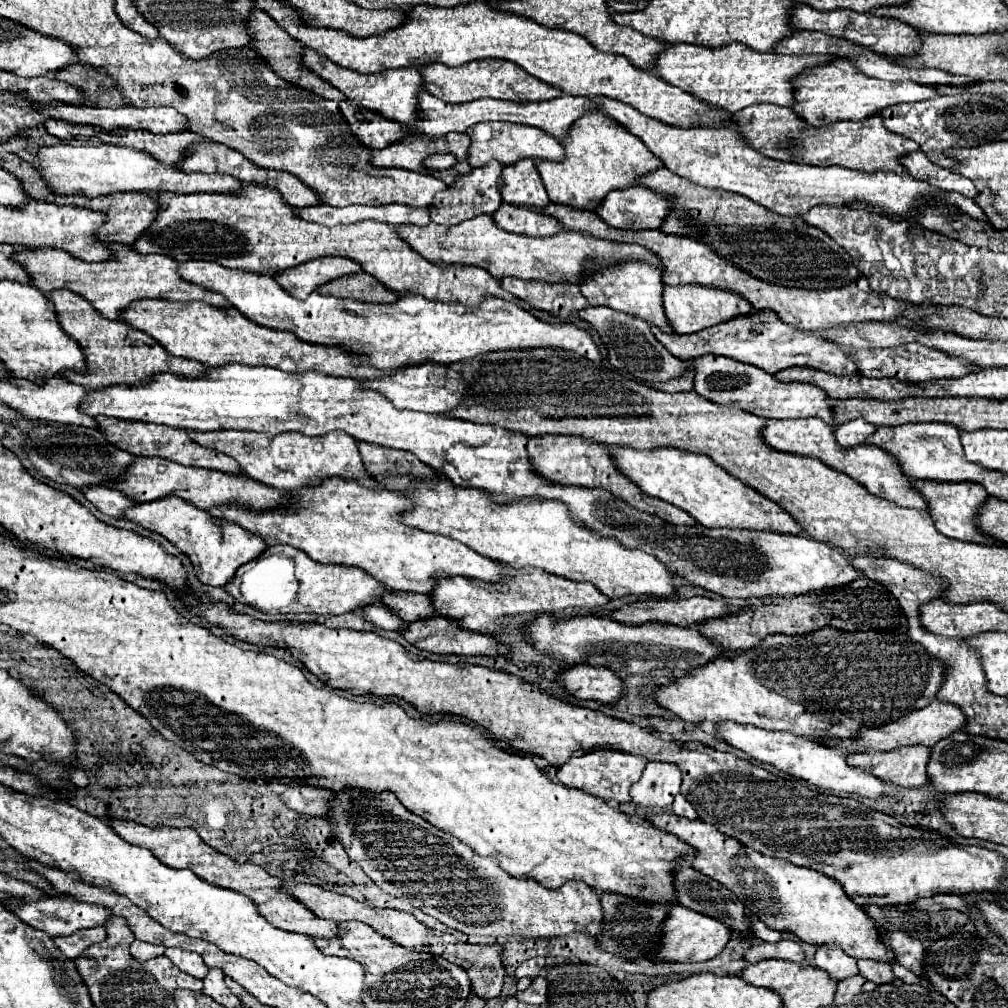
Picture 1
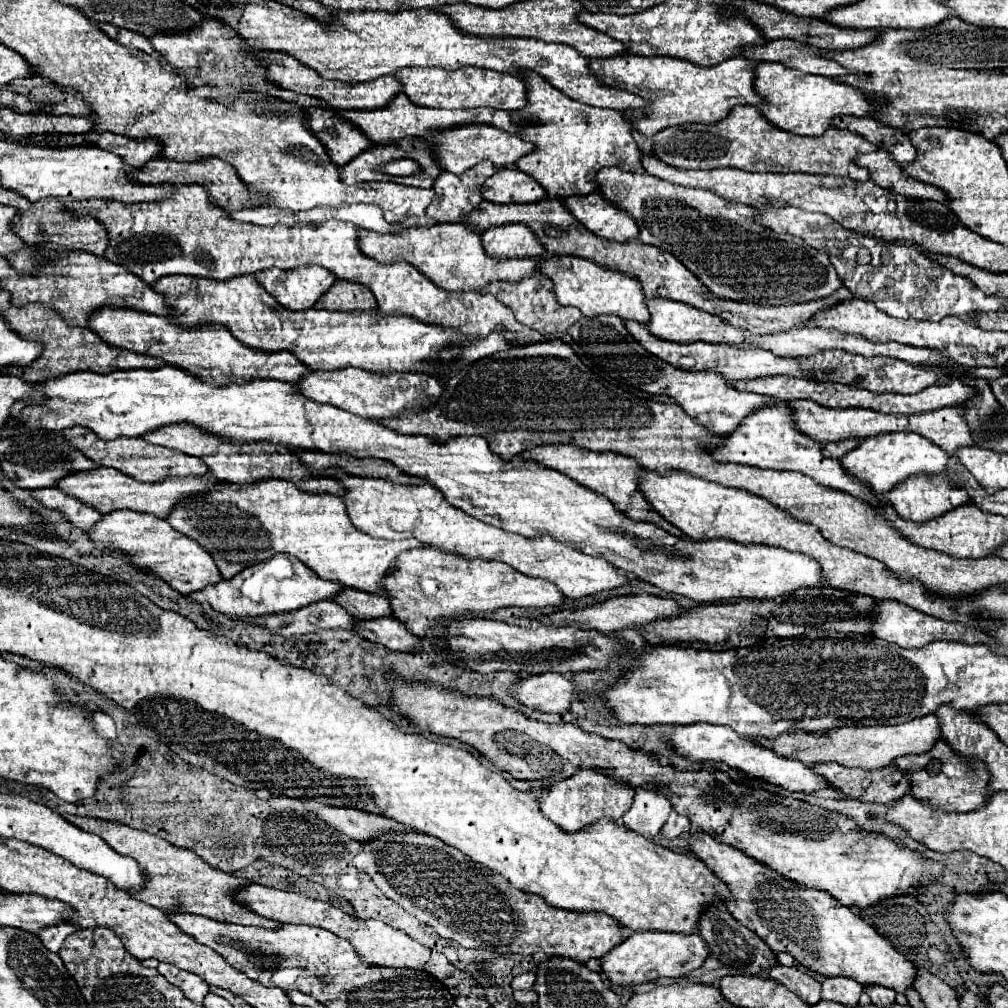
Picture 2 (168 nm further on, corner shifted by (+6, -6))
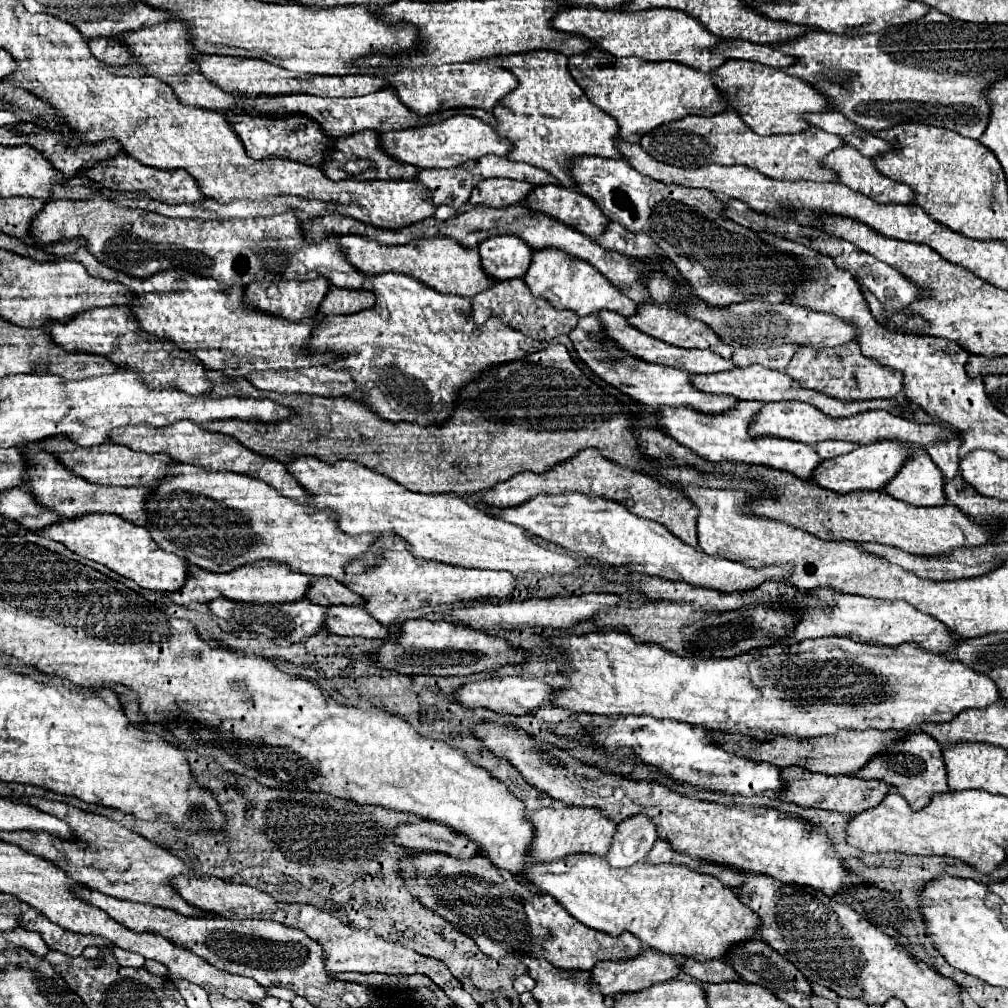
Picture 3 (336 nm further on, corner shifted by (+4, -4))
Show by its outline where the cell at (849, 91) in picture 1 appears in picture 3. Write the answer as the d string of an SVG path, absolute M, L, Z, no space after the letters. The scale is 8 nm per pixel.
M725 61L717 71L711 71L715 85L721 93L731 101L733 109L741 115L741 119L759 135L777 135L777 133L799 133L809 129L811 125L803 115L807 113L823 113L833 109L831 99L807 85L807 81L799 77L791 77L785 71L777 71L775 67L767 67L751 61Z

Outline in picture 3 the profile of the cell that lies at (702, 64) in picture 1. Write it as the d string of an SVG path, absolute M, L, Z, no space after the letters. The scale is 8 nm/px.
M599 47L569 57L569 71L587 99L617 119L621 137L637 143L655 127L683 119L685 115L717 115L729 109L729 101L715 87L711 73L673 61L643 61L639 57L615 57Z

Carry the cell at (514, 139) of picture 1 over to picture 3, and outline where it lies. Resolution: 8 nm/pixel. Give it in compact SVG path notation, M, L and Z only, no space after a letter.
M455 115L449 117L441 123L435 125L423 125L423 127L415 127L415 129L401 129L401 131L387 131L381 133L381 141L385 151L403 161L403 163L411 163L419 169L451 169L457 165L463 165L471 159L479 159L483 155L499 155L499 157L507 157L511 151L511 141L499 137L499 133L483 123L477 117L467 117L467 115Z

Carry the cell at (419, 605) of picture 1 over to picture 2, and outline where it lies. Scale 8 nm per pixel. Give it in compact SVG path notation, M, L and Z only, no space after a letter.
M343 587L337 597L333 597L337 605L345 607L349 613L353 613L355 619L379 619L391 615L389 599L383 595L369 595L359 589Z

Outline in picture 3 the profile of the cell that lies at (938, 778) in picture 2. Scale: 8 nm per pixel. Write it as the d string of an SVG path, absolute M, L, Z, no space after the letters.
M927 733L909 735L905 741L899 741L887 747L873 761L869 761L863 769L859 769L859 773L855 775L861 779L881 779L893 785L909 801L913 811L919 811L921 807L925 807L927 801L931 801L931 797L937 793L951 793L947 785L947 771L945 771L941 747Z

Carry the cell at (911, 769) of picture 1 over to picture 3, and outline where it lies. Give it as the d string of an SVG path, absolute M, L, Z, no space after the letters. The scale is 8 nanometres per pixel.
M803 767L781 769L781 777L787 781L785 793L781 795L785 801L793 801L801 807L819 807L819 809L839 811L839 813L849 813L849 815L857 815L865 809L877 807L883 801L883 797L891 791L891 785L879 779L865 781L855 775L823 775L823 773L807 771Z

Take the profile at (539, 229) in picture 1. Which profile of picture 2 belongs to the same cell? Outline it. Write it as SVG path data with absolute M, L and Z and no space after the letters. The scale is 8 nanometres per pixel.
M501 225L497 229L489 229L489 233L481 235L483 249L493 259L519 259L519 257L535 257L539 259L545 249L537 245L537 237L525 229L525 225Z

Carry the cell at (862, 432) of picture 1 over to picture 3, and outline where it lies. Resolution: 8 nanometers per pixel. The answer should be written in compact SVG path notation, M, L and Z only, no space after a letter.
M821 441L815 445L815 451L819 453L821 459L833 459L837 455L845 455L853 451L855 447L857 447L855 443L847 443L847 441Z

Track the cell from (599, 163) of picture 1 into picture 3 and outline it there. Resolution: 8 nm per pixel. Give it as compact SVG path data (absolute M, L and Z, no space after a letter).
M527 51L527 53L513 53L497 57L497 65L517 75L519 85L515 91L505 95L493 109L493 115L497 117L497 133L513 143L511 153L507 155L511 161L523 161L533 167L539 167L553 175L563 187L575 189L573 175L567 165L573 163L575 157L611 157L611 159L623 159L621 151L617 151L617 139L619 139L619 125L617 121L595 107L583 93L583 89L575 83L567 69L567 57L563 53L555 51Z

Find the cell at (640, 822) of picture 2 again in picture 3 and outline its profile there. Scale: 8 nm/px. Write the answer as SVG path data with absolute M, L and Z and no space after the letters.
M645 813L625 819L607 851L607 859L613 867L629 867L633 863L645 861L653 843L657 839L655 821Z

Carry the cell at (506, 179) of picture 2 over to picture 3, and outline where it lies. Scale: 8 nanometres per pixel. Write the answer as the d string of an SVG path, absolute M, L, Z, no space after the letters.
M483 179L473 193L469 203L473 205L489 205L489 207L507 207L523 201L535 185L527 181L515 181L515 179Z

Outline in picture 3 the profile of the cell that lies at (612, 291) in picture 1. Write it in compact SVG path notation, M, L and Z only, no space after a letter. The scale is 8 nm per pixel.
M559 249L535 251L529 271L523 279L529 285L533 295L545 297L557 309L571 309L579 317L599 313L601 309L615 311L623 317L631 317L637 311L637 305L625 293L621 293L605 275L601 275L591 263L575 259Z

